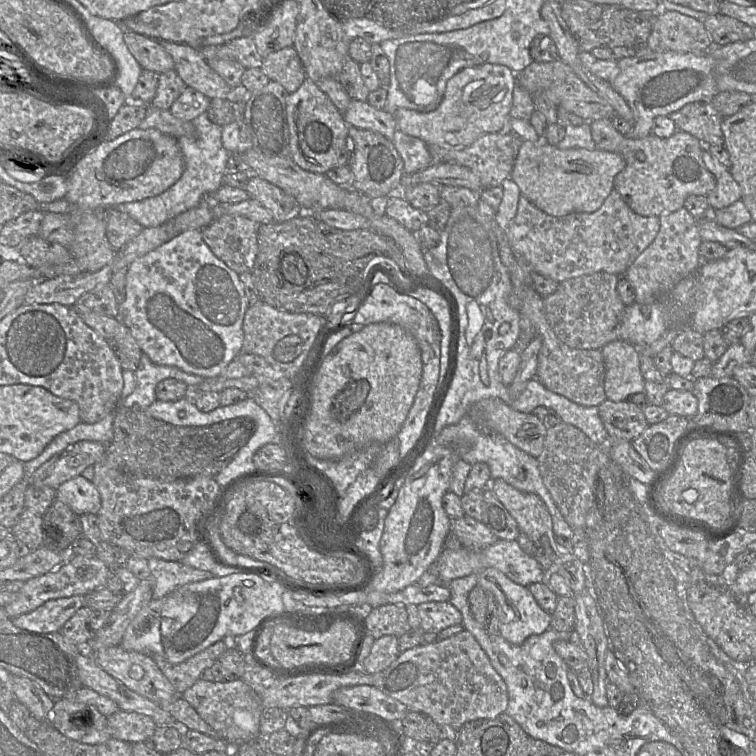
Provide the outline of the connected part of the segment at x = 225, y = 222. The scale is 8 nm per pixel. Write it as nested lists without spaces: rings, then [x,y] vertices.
[[[223,214],[202,229],[212,253],[237,274],[252,272],[258,252],[260,224],[239,215]]]

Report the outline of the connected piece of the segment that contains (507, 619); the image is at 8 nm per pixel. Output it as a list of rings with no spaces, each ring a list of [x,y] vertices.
[[[487,568],[478,573],[477,585],[494,597],[498,609],[499,633],[509,643],[520,645],[529,636],[551,628],[551,615],[538,605],[528,587],[513,582],[499,570]]]

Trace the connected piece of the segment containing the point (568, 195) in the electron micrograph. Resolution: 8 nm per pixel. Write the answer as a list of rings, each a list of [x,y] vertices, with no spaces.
[[[522,141],[511,179],[532,204],[545,213],[561,217],[598,210],[614,189],[615,176],[625,168],[624,158],[614,152],[584,148],[560,149],[547,142]]]

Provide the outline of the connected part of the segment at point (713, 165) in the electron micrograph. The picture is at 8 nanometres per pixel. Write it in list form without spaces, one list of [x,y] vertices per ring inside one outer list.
[[[704,147],[702,160],[706,168],[715,176],[716,187],[709,192],[706,197],[709,206],[714,209],[722,209],[730,206],[741,199],[741,189],[734,180],[729,168],[722,165],[708,150]]]

